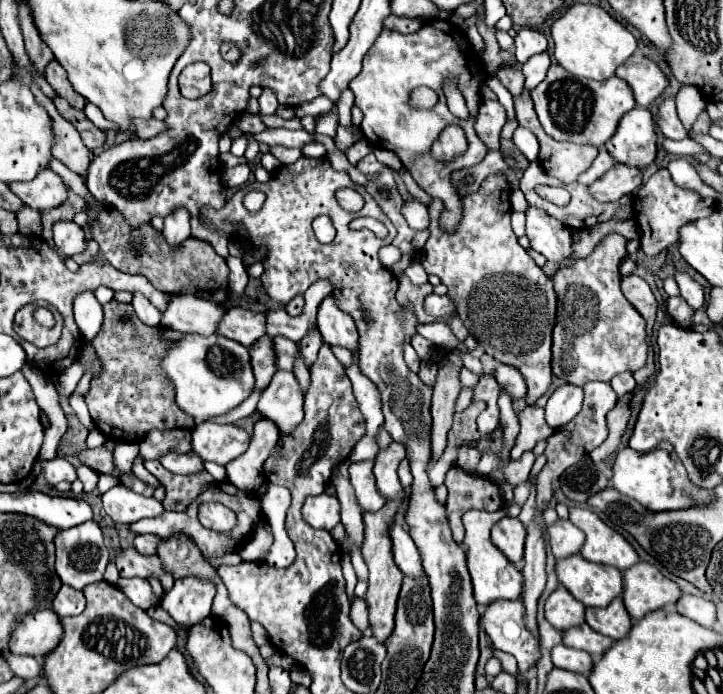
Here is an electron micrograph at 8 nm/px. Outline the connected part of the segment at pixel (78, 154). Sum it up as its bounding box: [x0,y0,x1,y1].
[32,88,90,178]

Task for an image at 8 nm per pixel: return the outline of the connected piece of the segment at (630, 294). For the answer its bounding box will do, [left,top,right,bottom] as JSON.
[622,274,656,334]

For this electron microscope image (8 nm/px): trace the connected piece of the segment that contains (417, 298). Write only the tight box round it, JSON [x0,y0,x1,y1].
[396,272,434,324]

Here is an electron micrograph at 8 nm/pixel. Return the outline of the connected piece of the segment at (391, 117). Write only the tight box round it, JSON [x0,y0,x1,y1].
[350,20,488,232]

